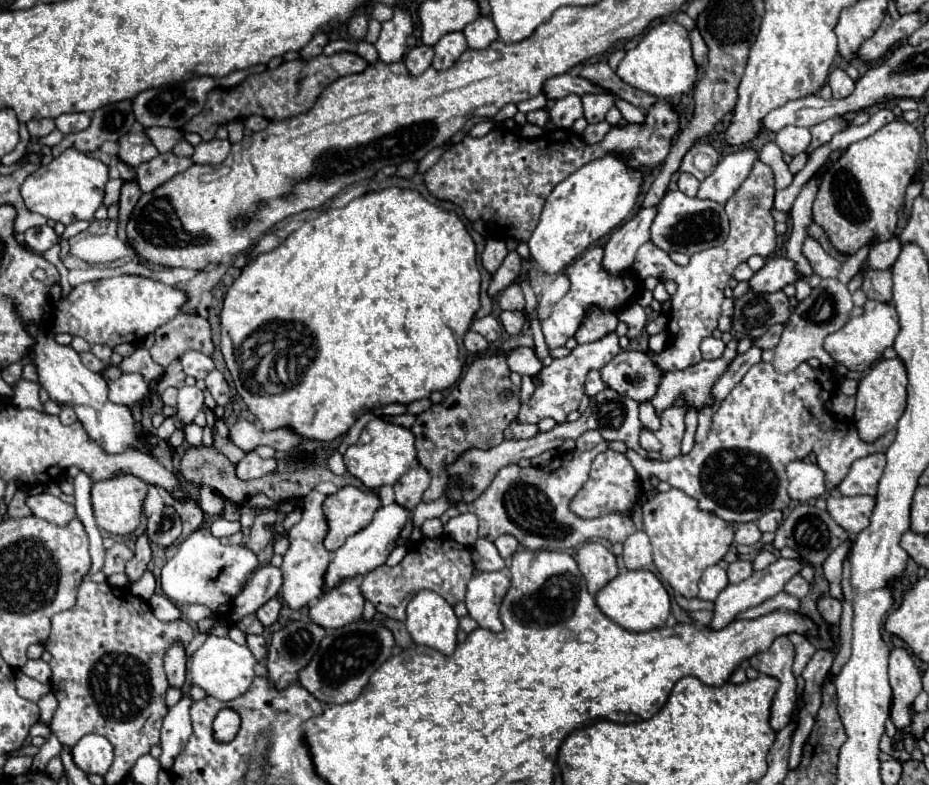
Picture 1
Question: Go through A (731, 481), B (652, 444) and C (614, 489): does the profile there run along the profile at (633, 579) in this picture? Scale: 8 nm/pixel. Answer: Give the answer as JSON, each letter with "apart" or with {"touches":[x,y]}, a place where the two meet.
{"A":"apart","B":"apart","C":"apart"}

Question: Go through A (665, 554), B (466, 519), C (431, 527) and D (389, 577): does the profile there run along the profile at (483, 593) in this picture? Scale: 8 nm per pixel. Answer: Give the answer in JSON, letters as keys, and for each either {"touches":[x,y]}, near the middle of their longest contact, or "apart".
{"A":"apart","B":"apart","C":"apart","D":{"touches":[467,585]}}

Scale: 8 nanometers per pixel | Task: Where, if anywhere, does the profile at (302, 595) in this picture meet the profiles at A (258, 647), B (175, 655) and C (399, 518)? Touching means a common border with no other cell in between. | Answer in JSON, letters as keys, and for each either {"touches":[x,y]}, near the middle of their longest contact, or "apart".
{"A":"apart","B":"apart","C":{"touches":[325,571]}}

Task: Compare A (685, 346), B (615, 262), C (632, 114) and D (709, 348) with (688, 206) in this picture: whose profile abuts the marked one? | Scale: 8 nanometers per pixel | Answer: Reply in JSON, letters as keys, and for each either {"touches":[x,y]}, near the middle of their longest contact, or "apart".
{"A":{"touches":[723,241]},"B":{"touches":[651,223]},"C":"apart","D":"apart"}

